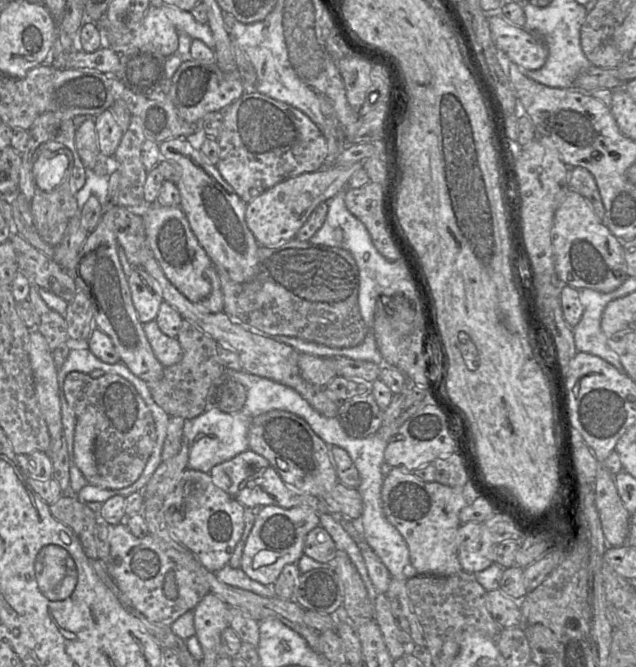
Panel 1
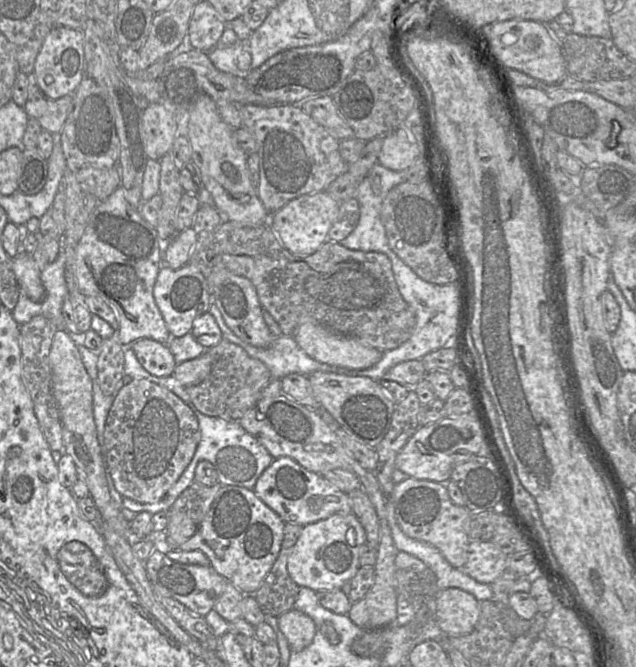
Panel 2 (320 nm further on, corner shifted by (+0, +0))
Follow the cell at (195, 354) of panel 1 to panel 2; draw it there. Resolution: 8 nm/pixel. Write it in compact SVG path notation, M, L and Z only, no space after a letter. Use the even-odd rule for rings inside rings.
M226 339L207 348L204 353L210 357L209 374L201 383L185 388L193 406L207 416L220 416L224 420L241 419L263 398L263 389L271 380L276 379L272 377L270 370L262 361L251 357L243 348Z

